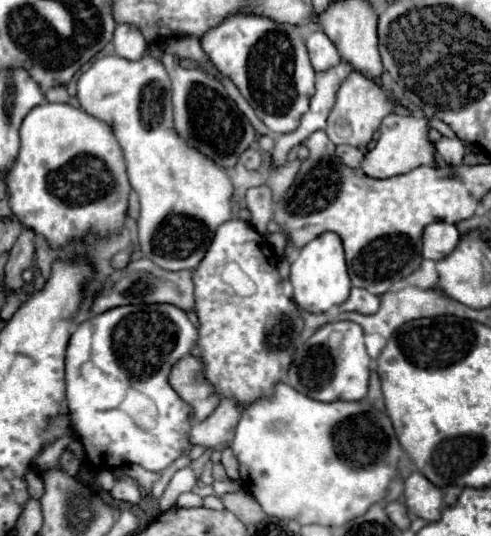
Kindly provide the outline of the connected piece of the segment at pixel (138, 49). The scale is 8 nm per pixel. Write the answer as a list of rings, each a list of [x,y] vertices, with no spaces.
[[[120,23],[116,25],[112,43],[116,47],[116,55],[120,55],[128,61],[142,59],[142,55],[146,53],[146,47],[148,47],[148,43],[144,41],[144,35],[134,25],[120,25]]]

